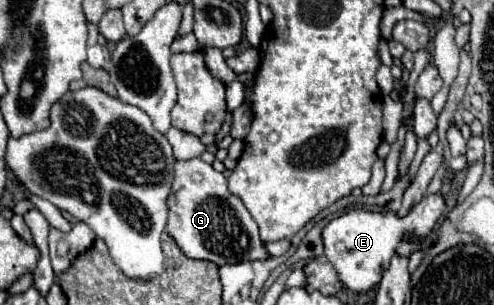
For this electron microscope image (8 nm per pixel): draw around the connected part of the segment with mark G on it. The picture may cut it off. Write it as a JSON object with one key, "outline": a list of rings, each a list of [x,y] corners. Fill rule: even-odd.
{"outline":[[[201,159],[175,163],[175,179],[167,197],[167,207],[167,233],[191,259],[207,259],[215,265],[225,265],[269,257],[263,249],[263,241],[259,241],[257,223],[249,215],[241,199],[229,193],[225,175],[217,173],[209,163]]]}

